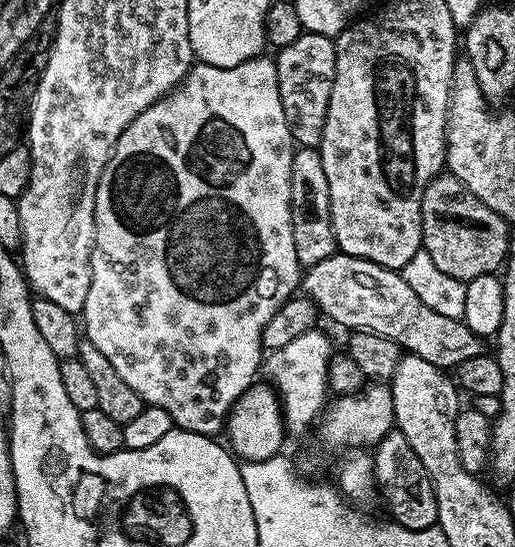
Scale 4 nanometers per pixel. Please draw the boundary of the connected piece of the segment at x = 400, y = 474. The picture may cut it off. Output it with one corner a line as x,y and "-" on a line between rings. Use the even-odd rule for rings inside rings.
396,429
389,431
375,444
373,456
373,479
377,482
383,499
389,502
392,522
407,529
427,529
437,521
437,498
431,477
419,461
419,453
411,449
411,441

